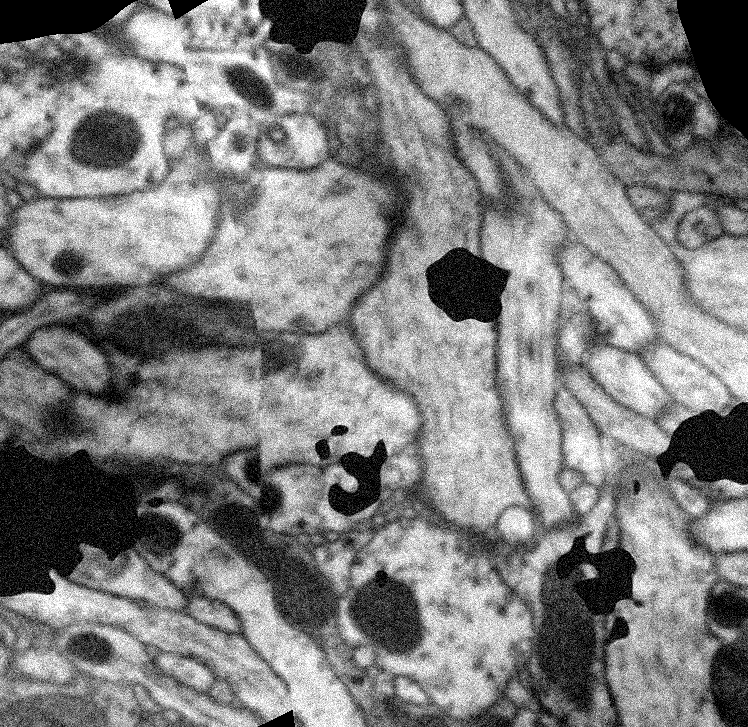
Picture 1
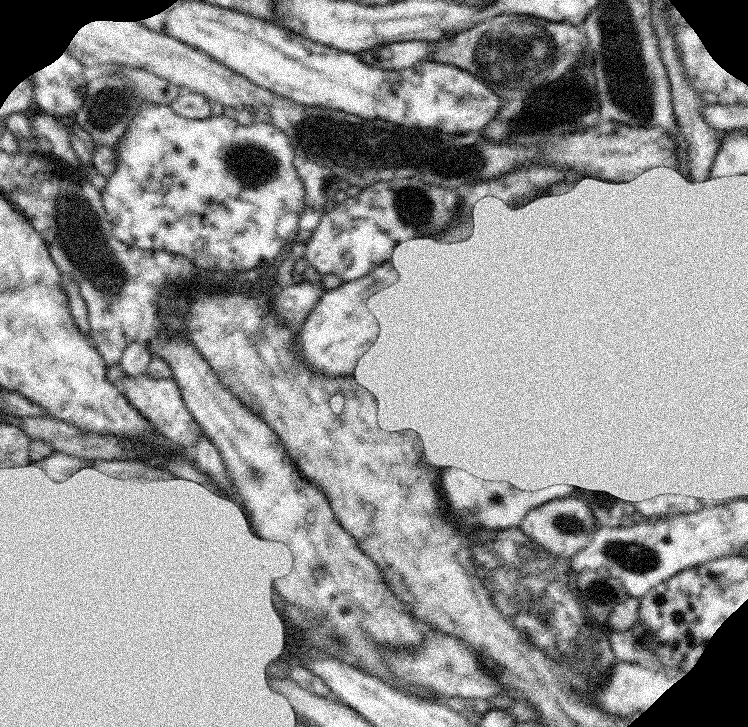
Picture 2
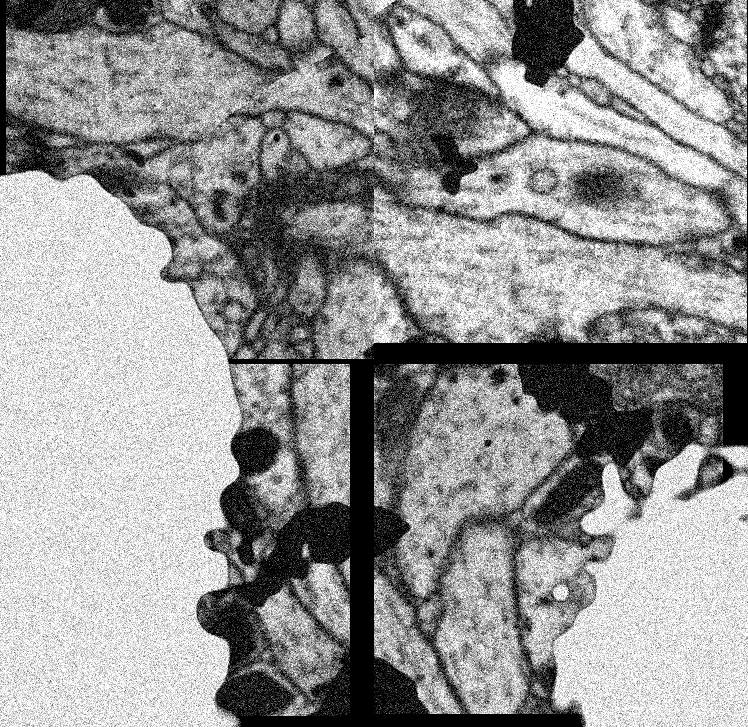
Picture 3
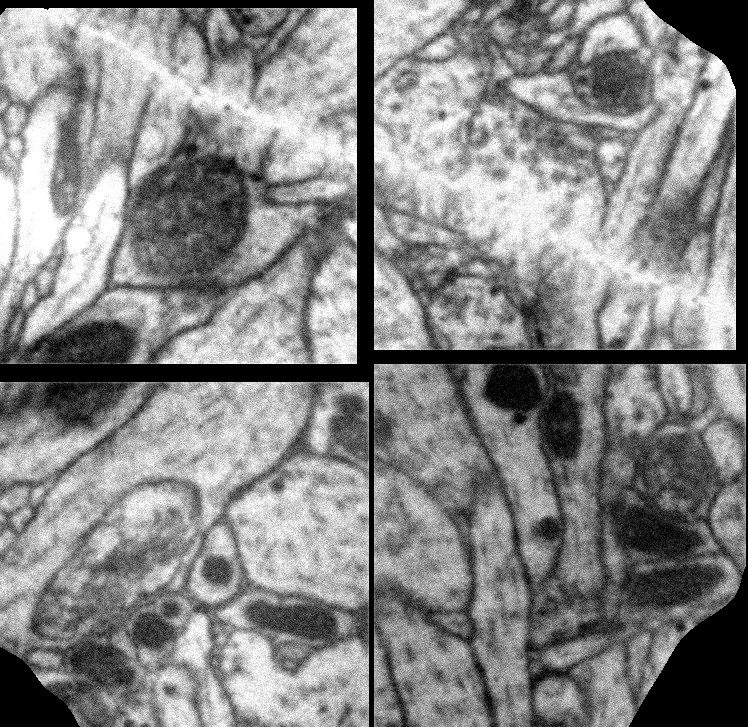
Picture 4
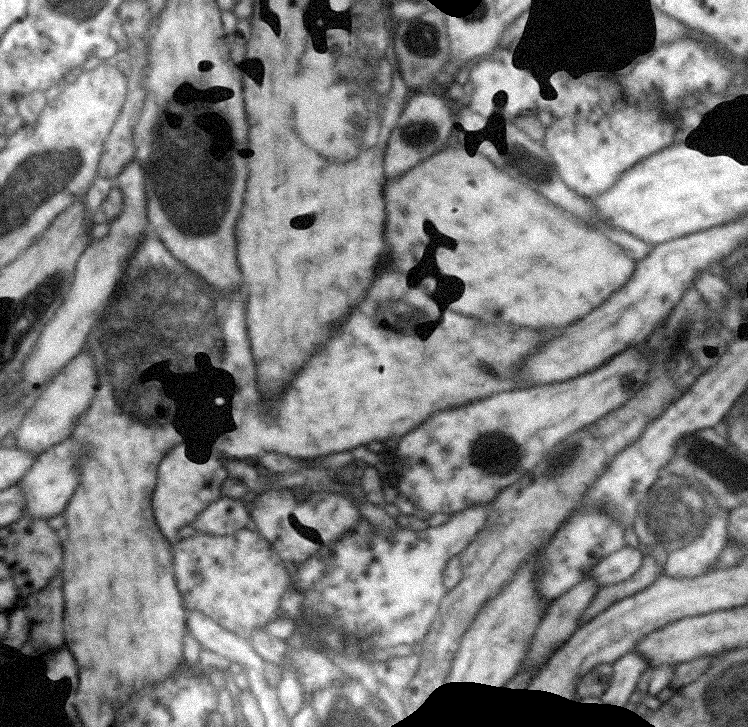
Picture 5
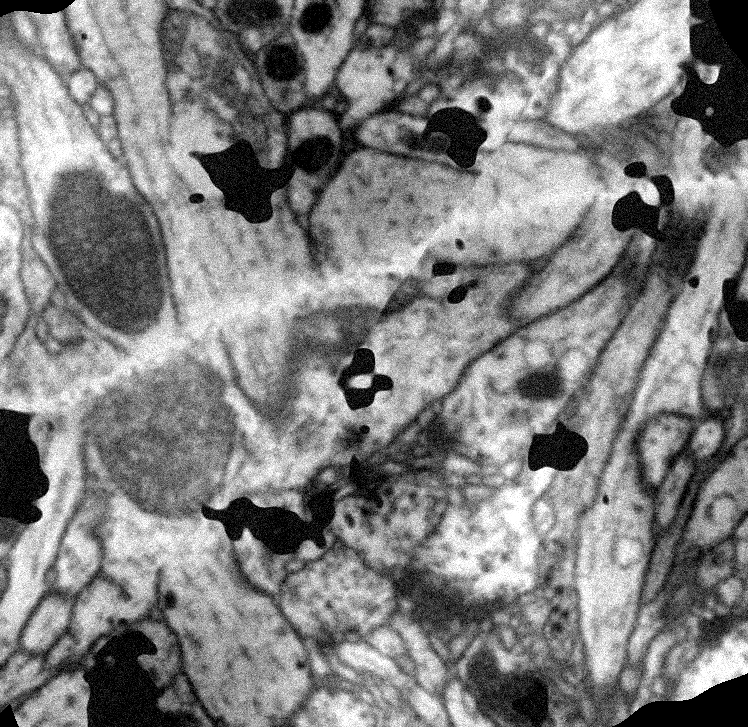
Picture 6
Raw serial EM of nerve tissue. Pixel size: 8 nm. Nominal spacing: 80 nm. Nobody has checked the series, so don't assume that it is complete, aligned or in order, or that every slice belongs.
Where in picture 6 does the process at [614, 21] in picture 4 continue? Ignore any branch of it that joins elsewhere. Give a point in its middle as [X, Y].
[466, 718]

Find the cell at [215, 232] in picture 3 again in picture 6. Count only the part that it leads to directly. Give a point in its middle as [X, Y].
[339, 599]

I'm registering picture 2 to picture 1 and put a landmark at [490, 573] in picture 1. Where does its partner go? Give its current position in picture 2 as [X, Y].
[178, 249]

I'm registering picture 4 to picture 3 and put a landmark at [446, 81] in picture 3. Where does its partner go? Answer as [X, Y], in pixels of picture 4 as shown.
[162, 188]

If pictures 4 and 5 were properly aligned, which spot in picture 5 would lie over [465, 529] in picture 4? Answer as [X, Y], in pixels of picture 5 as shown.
[571, 321]

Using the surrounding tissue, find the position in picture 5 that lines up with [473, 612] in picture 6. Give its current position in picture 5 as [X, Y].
[350, 641]

